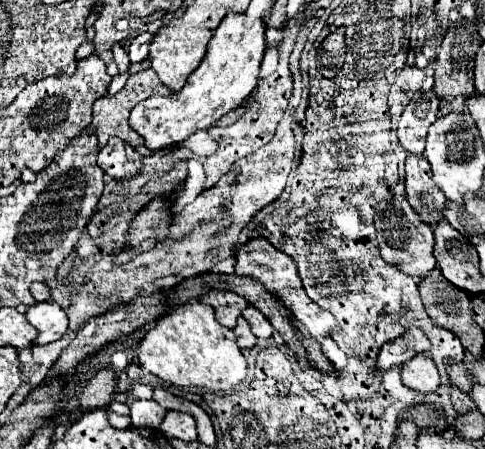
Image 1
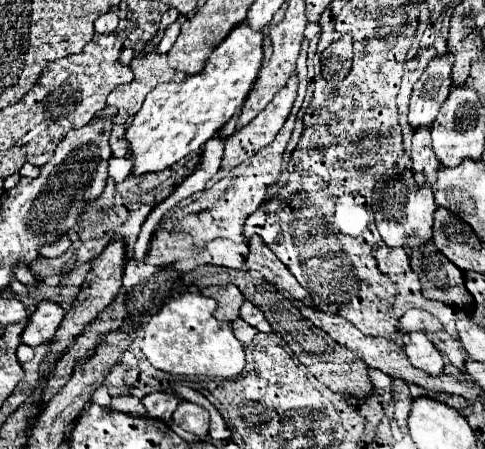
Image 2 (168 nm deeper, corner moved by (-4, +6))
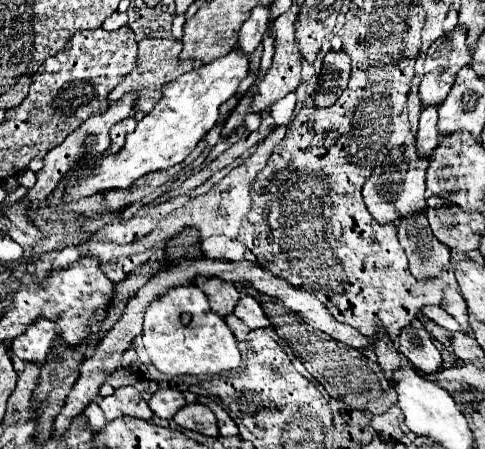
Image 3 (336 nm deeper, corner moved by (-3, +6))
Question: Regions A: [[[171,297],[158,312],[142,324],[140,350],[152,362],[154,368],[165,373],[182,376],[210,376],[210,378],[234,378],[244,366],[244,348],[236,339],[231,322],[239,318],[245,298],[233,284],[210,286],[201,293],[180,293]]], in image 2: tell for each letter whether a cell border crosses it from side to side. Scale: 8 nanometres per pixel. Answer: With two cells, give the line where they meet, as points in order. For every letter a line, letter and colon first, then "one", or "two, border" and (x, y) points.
A: two, border (200, 294), (210, 297), (216, 303), (215, 310), (212, 313), (215, 317), (230, 323)

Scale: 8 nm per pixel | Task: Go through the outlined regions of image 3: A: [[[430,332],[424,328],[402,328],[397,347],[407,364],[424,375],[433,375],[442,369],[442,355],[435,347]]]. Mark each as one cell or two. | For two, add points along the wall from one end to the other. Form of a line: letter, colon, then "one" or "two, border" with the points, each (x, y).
A: one

